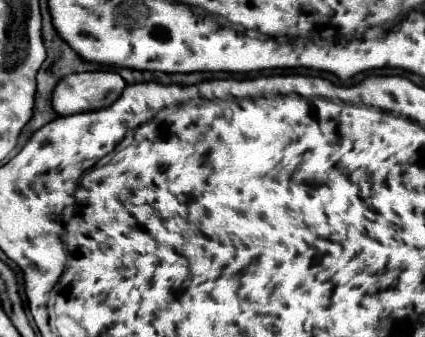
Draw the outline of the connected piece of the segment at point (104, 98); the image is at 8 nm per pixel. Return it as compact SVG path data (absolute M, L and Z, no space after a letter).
M112 70L70 74L58 82L52 106L60 116L100 110L110 106L124 88L124 78Z

